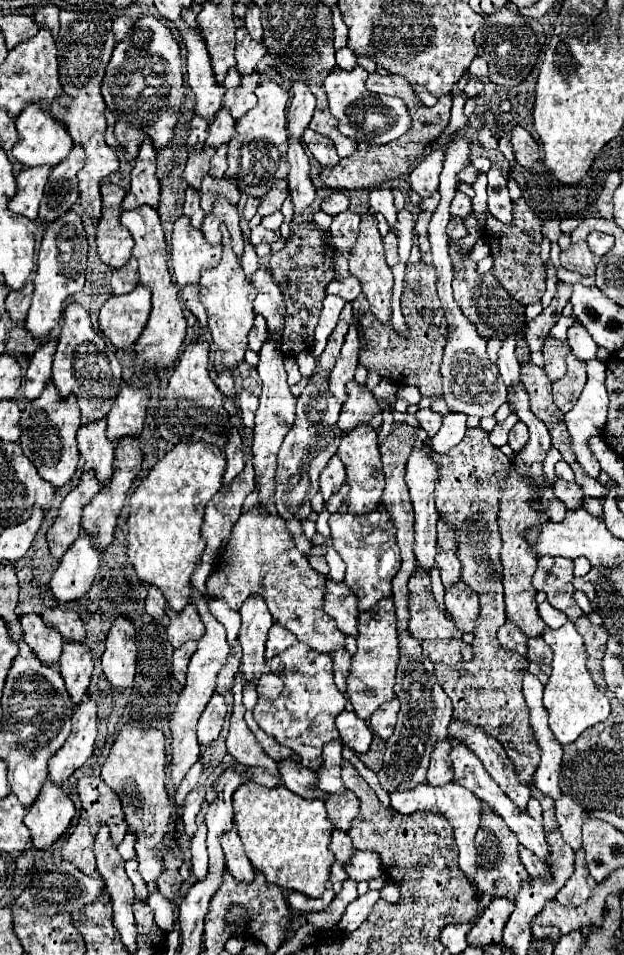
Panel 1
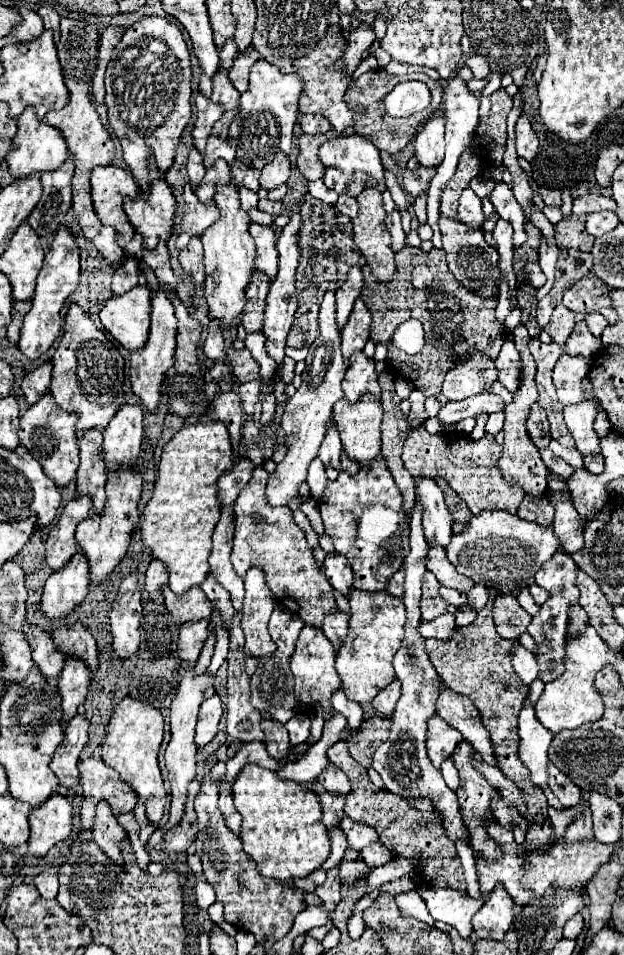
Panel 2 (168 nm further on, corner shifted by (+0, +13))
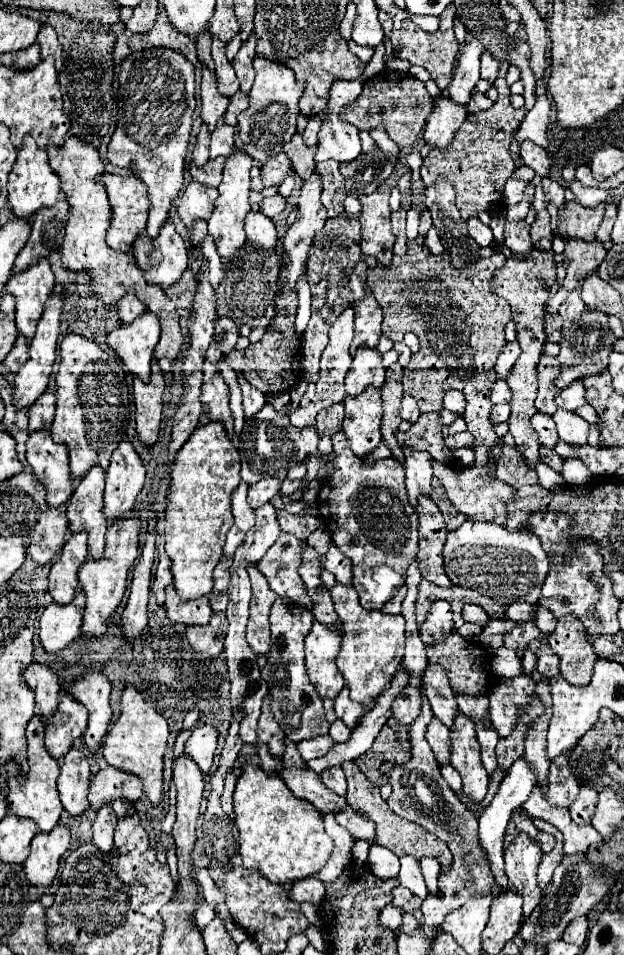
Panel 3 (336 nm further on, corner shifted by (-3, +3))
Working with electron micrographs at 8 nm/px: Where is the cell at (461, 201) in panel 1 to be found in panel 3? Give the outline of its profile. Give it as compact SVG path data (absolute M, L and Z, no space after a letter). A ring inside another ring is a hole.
M470 216L466 220L466 224L468 224L470 236L478 242L478 246L490 246L492 244L492 230L490 230L490 226L482 224L482 220L478 216Z

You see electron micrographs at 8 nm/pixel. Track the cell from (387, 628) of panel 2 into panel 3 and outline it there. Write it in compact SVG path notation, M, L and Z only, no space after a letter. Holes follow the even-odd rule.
M336 584L332 588L332 602L340 620L344 622L342 648L336 656L340 674L350 688L350 698L358 704L372 704L392 684L392 674L398 672L404 656L404 616L384 614L382 610L364 610L358 602L358 592L352 586Z

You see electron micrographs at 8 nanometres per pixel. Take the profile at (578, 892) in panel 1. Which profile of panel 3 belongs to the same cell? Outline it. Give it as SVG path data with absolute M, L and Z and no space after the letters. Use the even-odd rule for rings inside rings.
M580 788L580 794L576 798L576 802L570 806L570 814L574 822L592 822L592 814L598 802L598 792L592 788Z

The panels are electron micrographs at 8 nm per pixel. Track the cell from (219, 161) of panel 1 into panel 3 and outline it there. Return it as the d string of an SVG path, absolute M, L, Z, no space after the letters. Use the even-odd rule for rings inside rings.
M244 92L234 94L234 96L230 98L230 106L228 106L226 114L224 114L224 122L228 122L230 126L236 128L236 116L238 116L240 112L244 112L246 108L248 108L248 94L244 94Z

